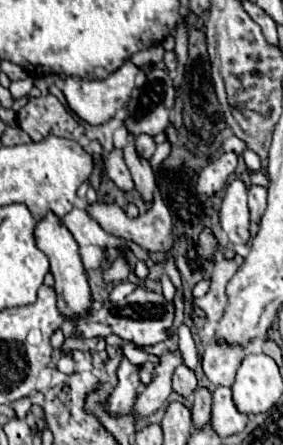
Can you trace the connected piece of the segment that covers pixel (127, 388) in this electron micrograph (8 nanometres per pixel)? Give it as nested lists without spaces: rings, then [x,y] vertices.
[[[127,357],[121,359],[121,365],[117,367],[117,385],[105,399],[105,407],[113,417],[127,415],[133,407],[133,401],[137,397],[137,389],[141,387],[139,381],[139,367],[133,365]]]

